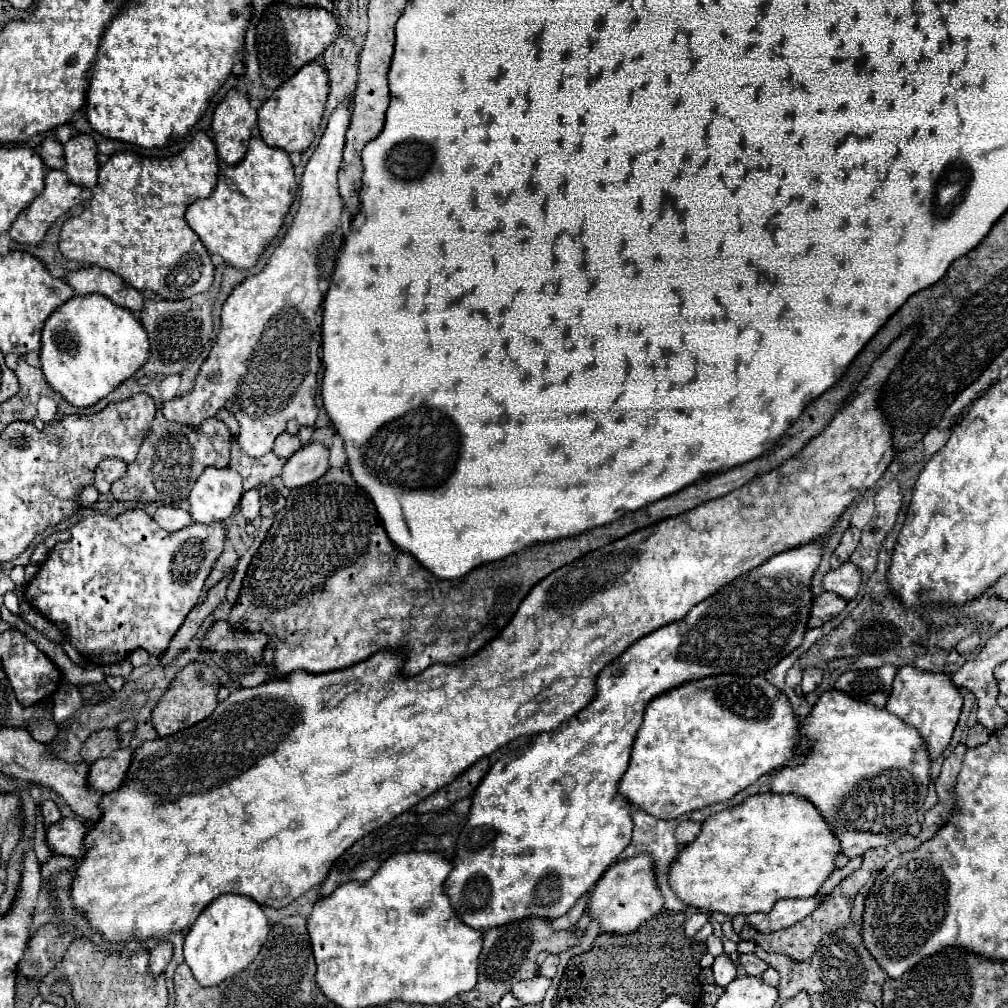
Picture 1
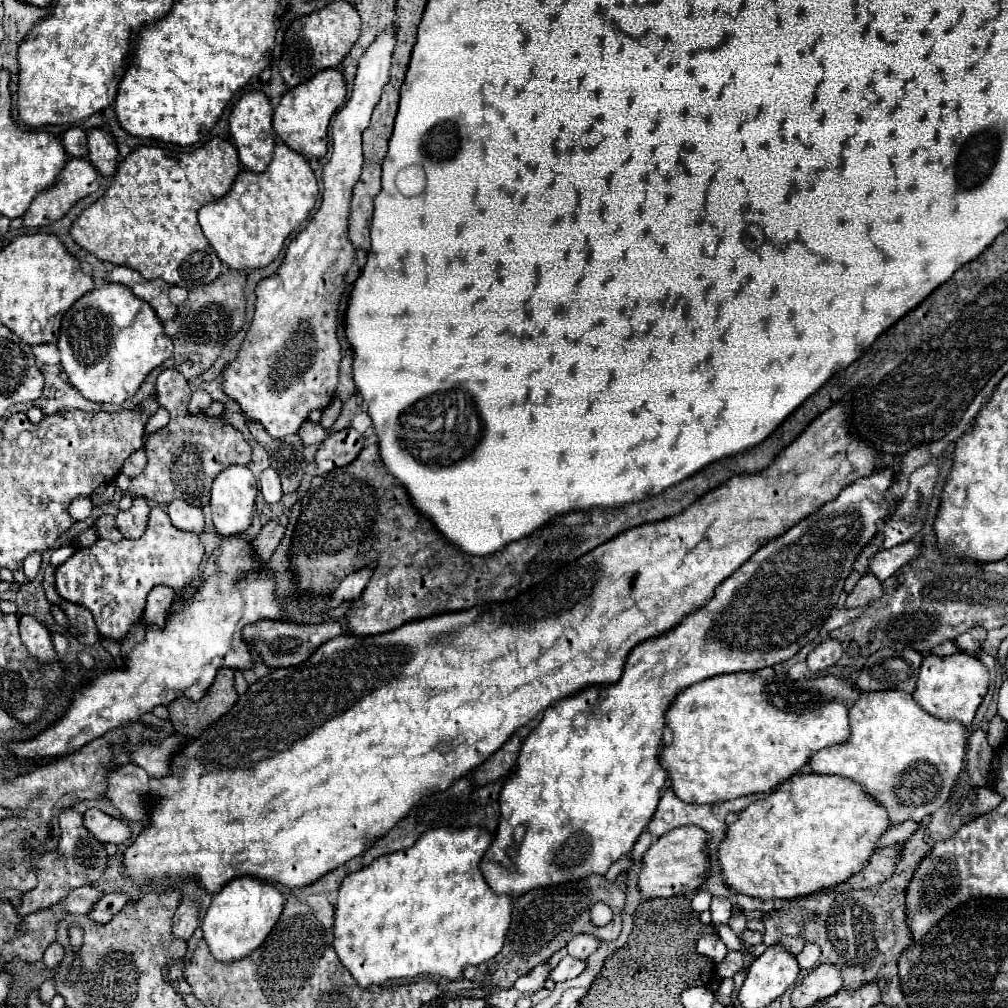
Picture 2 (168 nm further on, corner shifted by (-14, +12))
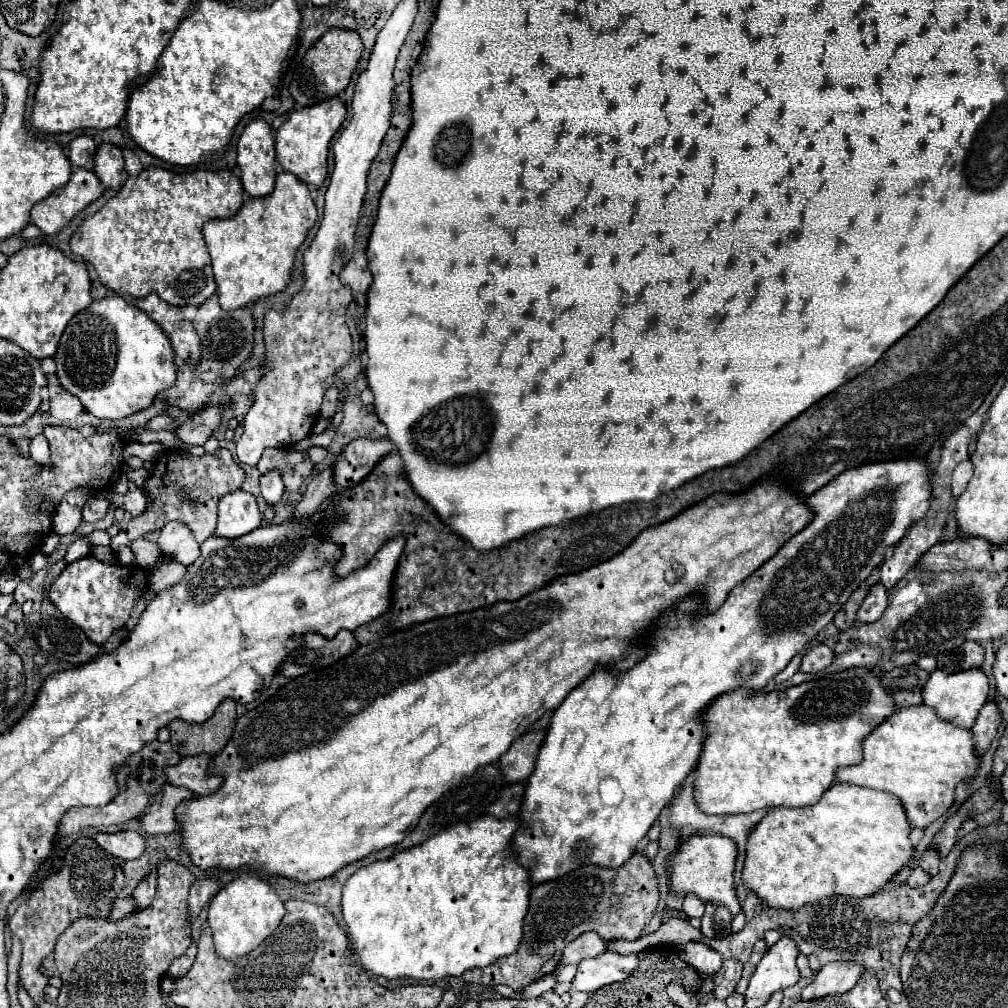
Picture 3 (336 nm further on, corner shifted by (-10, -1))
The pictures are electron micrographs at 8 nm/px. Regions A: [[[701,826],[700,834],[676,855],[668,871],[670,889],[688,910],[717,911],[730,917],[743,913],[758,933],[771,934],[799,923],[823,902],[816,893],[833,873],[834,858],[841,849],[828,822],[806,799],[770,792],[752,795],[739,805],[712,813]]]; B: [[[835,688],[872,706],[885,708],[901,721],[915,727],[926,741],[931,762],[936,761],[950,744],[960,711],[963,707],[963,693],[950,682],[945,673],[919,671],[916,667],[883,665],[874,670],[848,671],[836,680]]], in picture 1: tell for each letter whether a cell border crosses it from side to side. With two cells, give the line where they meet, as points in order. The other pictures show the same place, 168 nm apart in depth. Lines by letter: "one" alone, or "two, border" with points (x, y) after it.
A: two, border (815, 896), (780, 899), (767, 912), (751, 912), (747, 915)
B: two, border (898, 668), (885, 701), (885, 707)

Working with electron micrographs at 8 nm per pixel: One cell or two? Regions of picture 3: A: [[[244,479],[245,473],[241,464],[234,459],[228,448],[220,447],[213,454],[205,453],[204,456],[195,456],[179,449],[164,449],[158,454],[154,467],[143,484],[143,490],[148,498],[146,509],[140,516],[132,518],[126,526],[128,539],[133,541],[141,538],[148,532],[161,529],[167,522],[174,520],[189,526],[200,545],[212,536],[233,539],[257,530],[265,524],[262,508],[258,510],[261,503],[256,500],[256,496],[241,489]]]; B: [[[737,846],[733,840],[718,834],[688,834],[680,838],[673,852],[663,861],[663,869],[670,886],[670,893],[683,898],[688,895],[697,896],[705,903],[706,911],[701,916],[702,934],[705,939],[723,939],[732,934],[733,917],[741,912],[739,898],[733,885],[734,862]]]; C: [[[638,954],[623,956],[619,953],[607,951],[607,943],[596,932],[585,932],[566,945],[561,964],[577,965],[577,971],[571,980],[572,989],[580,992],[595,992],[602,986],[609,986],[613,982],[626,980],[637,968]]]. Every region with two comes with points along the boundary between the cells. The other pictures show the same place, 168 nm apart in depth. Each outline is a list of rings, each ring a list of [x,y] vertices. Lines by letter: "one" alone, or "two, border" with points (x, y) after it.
A: two, border (240, 489), (227, 491), (217, 501), (215, 535)
B: two, border (705, 904), (713, 903), (724, 906), (732, 917)
C: two, border (607, 951), (603, 951), (594, 957), (582, 959), (576, 964)

